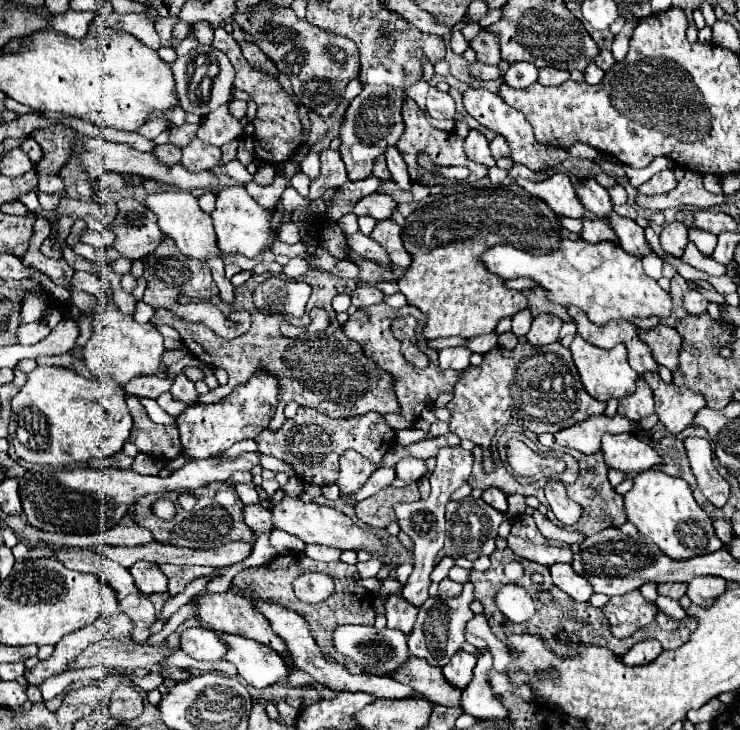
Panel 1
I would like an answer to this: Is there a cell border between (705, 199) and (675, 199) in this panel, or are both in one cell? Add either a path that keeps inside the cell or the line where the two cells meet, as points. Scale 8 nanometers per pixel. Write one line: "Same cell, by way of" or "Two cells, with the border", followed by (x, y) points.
Same cell, by way of (690, 199)

